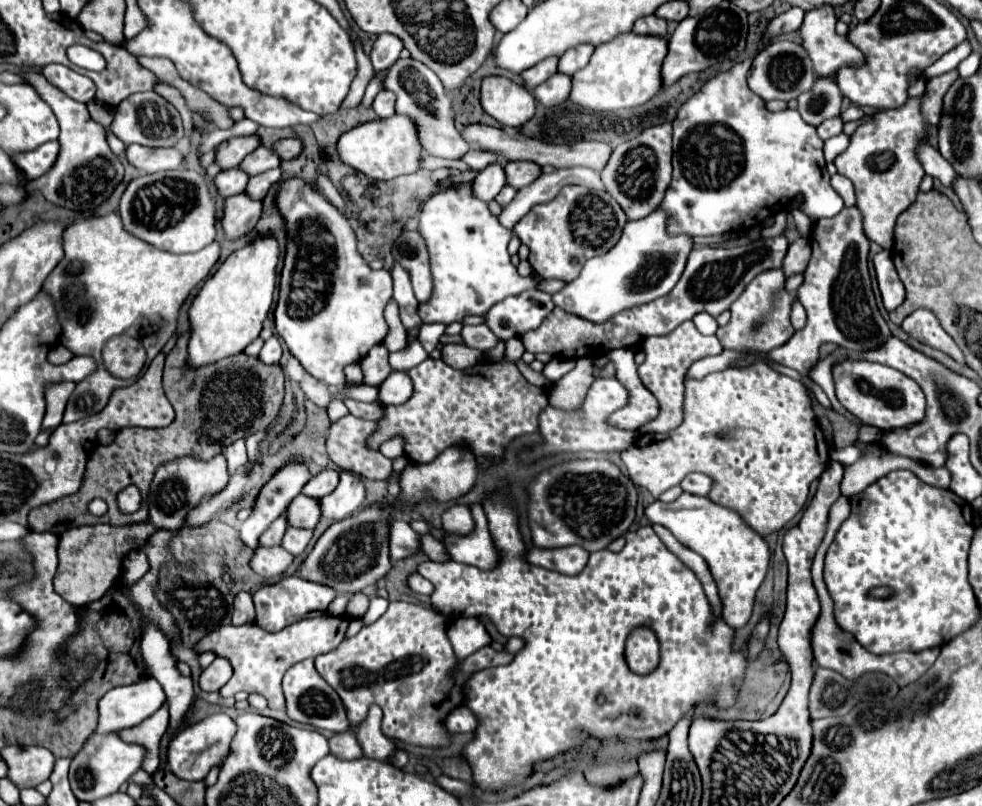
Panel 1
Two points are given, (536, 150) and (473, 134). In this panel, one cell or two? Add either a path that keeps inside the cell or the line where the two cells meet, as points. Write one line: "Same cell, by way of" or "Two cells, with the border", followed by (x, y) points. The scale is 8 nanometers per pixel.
Same cell, by way of (505, 145)

